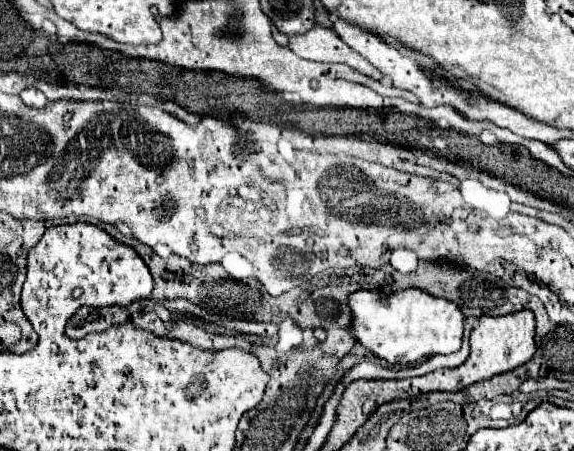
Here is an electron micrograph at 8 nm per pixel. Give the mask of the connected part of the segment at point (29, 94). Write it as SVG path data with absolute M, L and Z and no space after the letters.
M34 87L24 89L24 91L20 93L20 99L22 99L26 105L36 107L36 109L44 107L44 105L46 105L46 101L48 101L48 99L44 97L44 93L42 93L42 91L38 91L38 89L34 89Z

